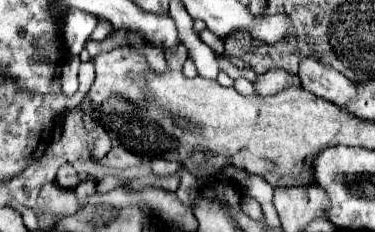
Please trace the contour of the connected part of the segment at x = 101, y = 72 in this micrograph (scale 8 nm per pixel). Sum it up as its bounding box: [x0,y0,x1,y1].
[90,47,148,109]

